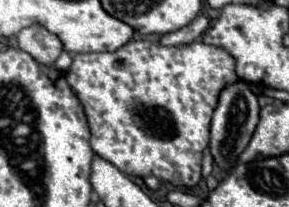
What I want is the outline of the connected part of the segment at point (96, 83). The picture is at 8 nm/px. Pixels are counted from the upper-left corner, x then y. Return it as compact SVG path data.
M132 40L116 52L76 54L74 66L66 70L68 84L80 98L92 132L92 150L130 176L156 176L176 186L196 186L202 178L202 150L208 146L210 118L222 84L238 80L234 58L222 48L204 42L186 46L160 46L148 40Z

